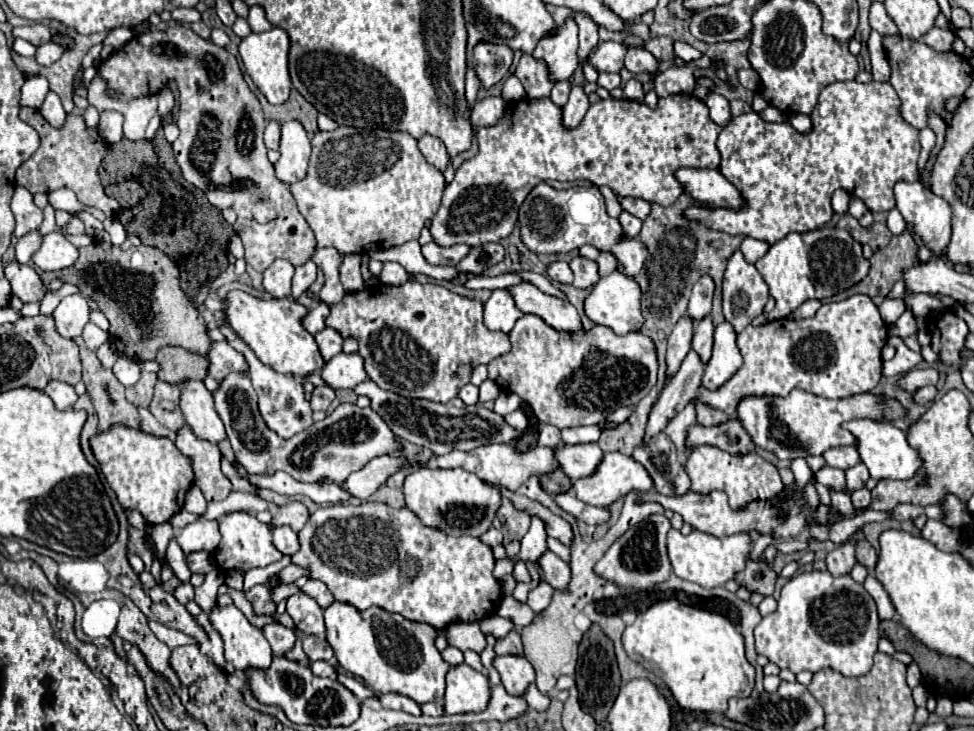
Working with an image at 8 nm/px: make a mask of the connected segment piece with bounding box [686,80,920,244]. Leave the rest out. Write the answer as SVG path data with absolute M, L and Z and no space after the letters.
M852 80L852 82L836 82L822 90L818 104L814 108L814 128L810 134L798 134L788 122L768 124L756 112L732 118L718 136L718 150L722 154L720 172L728 182L732 182L732 178L742 180L734 184L748 200L748 208L732 212L728 208L692 206L686 210L686 216L690 220L700 220L702 224L708 224L710 228L722 230L732 236L746 234L756 240L774 244L784 236L788 236L790 232L810 232L830 222L834 214L830 198L832 192L838 188L850 190L850 194L860 194L862 190L862 200L870 212L892 210L896 206L892 192L894 184L900 180L902 182L918 180L918 156L920 156L918 130L900 120L898 106L900 98L896 96L896 90L888 82L858 84Z

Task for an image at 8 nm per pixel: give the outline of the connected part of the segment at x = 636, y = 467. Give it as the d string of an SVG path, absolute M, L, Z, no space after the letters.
M610 452L610 454L604 454L604 460L600 464L600 468L584 478L584 480L576 480L572 484L572 492L586 504L592 504L592 506L610 506L612 502L616 502L618 498L630 494L632 490L636 492L648 492L654 488L654 482L650 478L650 474L646 472L646 468L636 462L632 456L624 456L620 452Z

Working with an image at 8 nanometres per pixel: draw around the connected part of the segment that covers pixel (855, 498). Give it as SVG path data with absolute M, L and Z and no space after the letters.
M860 488L860 490L856 490L856 492L848 492L848 490L846 490L846 494L850 494L850 496L852 496L852 502L854 502L854 508L856 508L856 510L864 512L864 510L868 510L868 508L870 508L872 494L870 494L870 490L868 490L868 488Z

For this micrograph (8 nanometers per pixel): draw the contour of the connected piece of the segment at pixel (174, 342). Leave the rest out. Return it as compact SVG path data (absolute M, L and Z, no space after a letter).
M98 244L80 248L80 258L72 268L60 272L46 272L46 282L62 278L76 284L84 296L90 296L110 322L110 340L120 354L130 360L154 360L156 352L164 346L180 346L198 356L206 356L212 340L198 308L180 288L178 266L158 248L140 246L128 252L116 248L104 252Z

